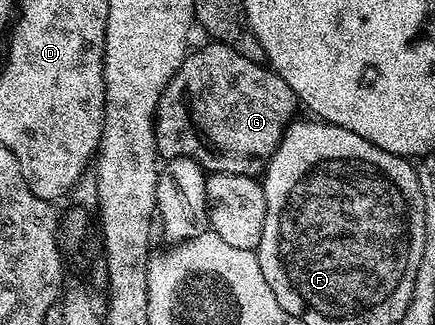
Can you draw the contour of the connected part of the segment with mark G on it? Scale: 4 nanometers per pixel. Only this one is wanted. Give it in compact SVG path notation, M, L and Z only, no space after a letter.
M206 44L210 45L202 45L199 49L191 48L187 52L185 59L182 60L180 67L176 71L176 75L170 80L170 85L162 92L158 112L154 117L155 143L158 146L158 152L166 159L171 157L192 157L207 174L227 173L228 175L244 175L245 177L257 178L265 170L274 152L278 150L278 145L282 142L282 136L285 135L288 126L295 120L294 108L299 108L300 102L294 96L292 87L288 87L288 83L284 83L284 79L280 79L280 75L265 64L252 59L244 59L244 55L236 55L236 51L232 51L232 47L227 45Z

